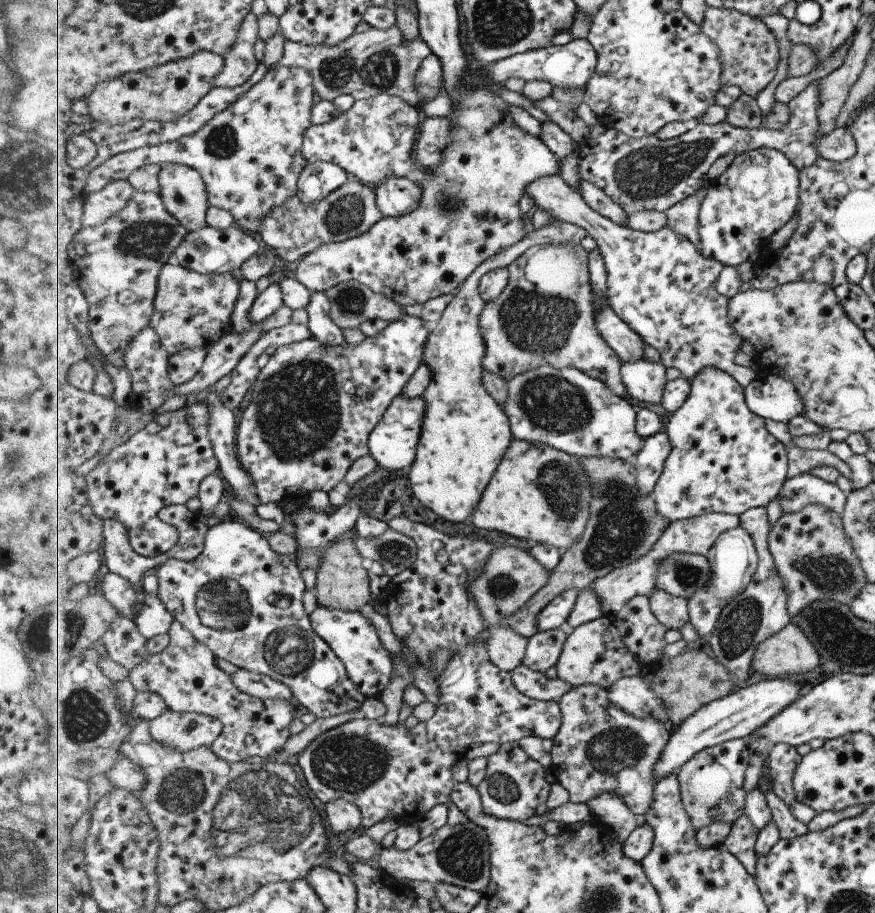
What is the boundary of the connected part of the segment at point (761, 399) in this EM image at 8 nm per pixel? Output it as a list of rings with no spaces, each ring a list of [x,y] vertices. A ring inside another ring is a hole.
[[[769,374],[745,388],[747,405],[759,417],[785,423],[804,415],[805,402],[797,386],[785,376]]]

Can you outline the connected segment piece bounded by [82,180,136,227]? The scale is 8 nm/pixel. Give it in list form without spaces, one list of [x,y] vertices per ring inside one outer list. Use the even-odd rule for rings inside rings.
[[[117,180],[105,186],[100,194],[87,196],[83,206],[83,226],[95,227],[115,216],[129,204],[135,192],[128,180]]]

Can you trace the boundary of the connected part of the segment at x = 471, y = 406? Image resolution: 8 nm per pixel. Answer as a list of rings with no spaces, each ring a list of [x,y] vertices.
[[[563,221],[541,230],[533,229],[519,244],[483,262],[454,294],[440,321],[431,327],[423,365],[402,393],[405,398],[423,396],[427,402],[422,441],[418,445],[417,457],[409,468],[409,479],[417,499],[451,524],[465,522],[467,518],[471,520],[499,464],[515,440],[509,416],[483,386],[486,340],[483,339],[480,319],[488,302],[483,300],[480,282],[487,272],[508,267],[532,247],[567,242],[582,244],[587,236],[585,228]]]

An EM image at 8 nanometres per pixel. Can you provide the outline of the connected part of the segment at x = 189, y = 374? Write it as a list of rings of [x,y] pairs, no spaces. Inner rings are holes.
[[[187,349],[170,356],[170,378],[174,385],[190,382],[206,365],[208,350]]]

